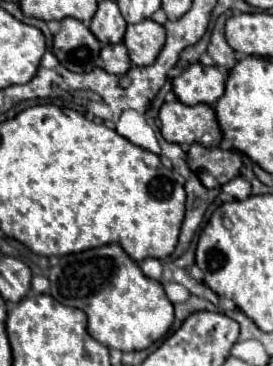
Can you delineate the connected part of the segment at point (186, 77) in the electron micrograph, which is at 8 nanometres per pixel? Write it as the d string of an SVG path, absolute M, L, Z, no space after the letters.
M193 63L173 79L173 91L185 105L213 105L225 91L225 75L217 67Z

